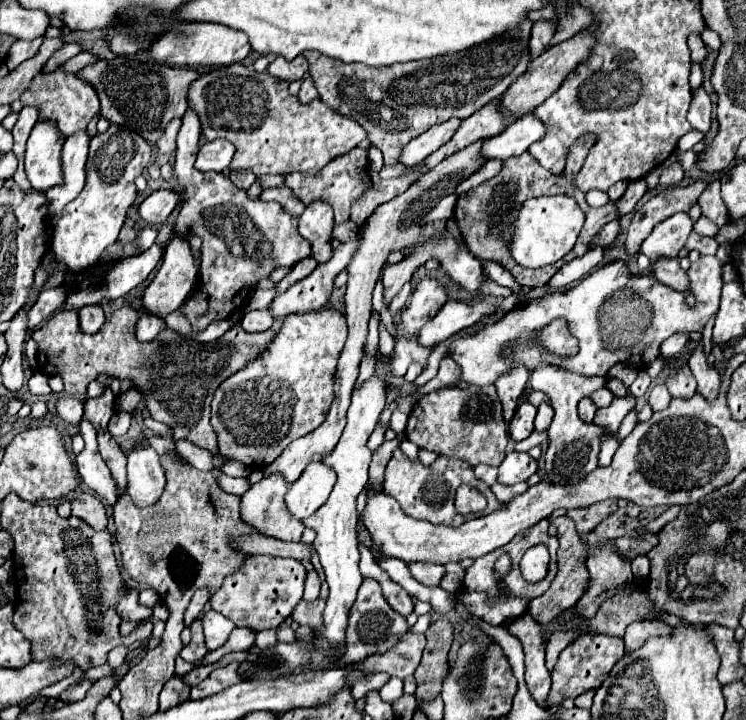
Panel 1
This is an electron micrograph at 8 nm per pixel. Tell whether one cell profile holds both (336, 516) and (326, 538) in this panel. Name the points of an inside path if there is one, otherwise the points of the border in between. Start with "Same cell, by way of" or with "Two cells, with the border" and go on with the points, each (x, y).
Same cell, by way of (330, 525)

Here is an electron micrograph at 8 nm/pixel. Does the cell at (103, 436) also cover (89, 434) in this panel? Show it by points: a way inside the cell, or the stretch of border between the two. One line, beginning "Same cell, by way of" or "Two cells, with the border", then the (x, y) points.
Two cells, with the border (97, 432), (99, 452), (102, 454), (106, 465), (110, 468), (110, 473), (115, 481), (119, 496)

